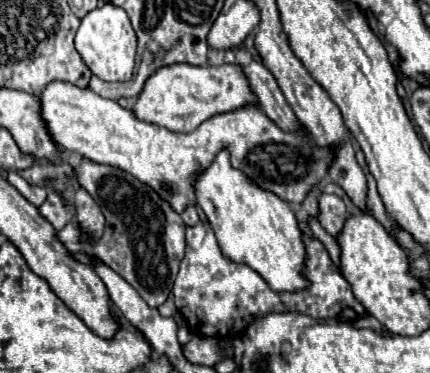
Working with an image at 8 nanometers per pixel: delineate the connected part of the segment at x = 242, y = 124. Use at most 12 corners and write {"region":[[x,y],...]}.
{"region":[[90,89],[40,103],[62,149],[130,173],[176,213],[232,167],[298,207],[334,153],[256,105],[172,133]]}

